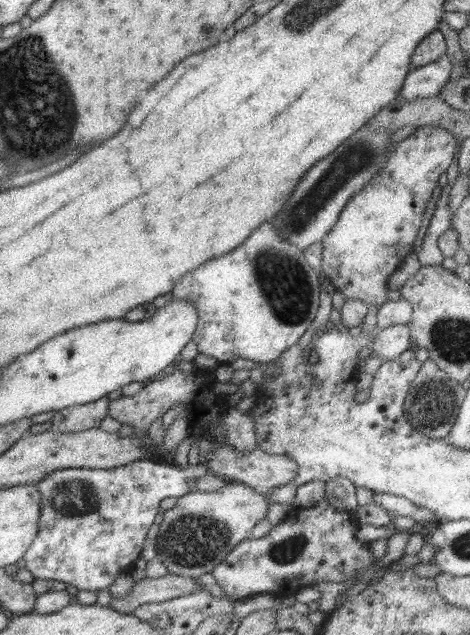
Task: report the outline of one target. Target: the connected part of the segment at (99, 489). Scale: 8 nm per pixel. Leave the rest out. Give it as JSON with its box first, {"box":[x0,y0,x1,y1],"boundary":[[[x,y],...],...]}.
{"box":[24,459,210,592],"boundary":[[[138,459],[112,469],[57,469],[45,475],[35,486],[40,492],[41,506],[37,534],[24,554],[26,570],[36,579],[60,580],[77,590],[97,592],[106,589],[124,567],[141,557],[141,549],[149,527],[164,497],[180,497],[193,490],[197,479],[210,473],[197,460],[181,469],[161,459]]]}

